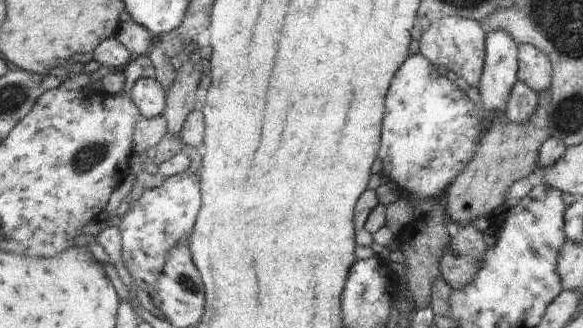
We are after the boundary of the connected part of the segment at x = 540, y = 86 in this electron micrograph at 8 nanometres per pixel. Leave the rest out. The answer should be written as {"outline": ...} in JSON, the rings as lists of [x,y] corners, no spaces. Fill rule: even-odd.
{"outline":[[[518,45],[518,77],[538,94],[551,87],[553,66],[550,59],[535,46]]]}

